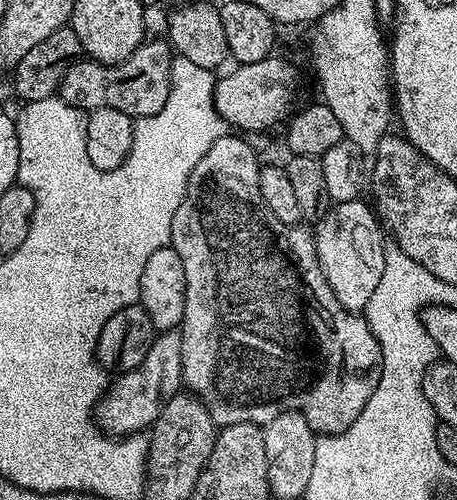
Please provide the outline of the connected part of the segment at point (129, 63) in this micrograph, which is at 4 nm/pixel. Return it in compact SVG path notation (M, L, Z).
M143 40L142 46L132 55L128 55L128 59L124 59L119 65L105 65L99 61L89 59L75 61L72 67L68 67L68 71L63 75L62 81L58 84L57 96L66 105L83 111L115 109L117 112L122 112L126 117L131 119L156 115L156 111L160 111L164 107L164 103L168 103L172 50L169 40L150 40Z

